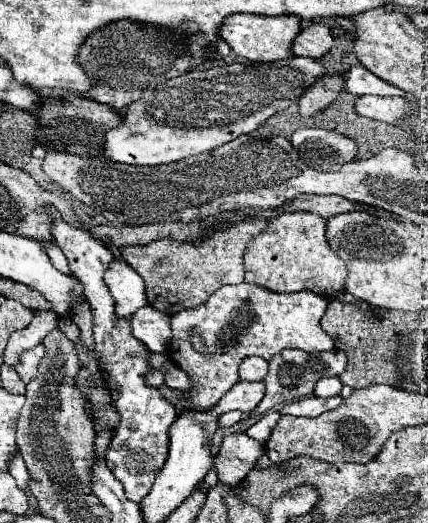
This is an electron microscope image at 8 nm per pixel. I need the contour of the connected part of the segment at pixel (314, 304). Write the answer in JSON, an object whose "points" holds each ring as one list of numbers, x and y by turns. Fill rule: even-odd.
{"points":[[246,282,222,286,206,304,172,316,172,346,168,356,196,382,196,390,188,392,190,400,200,408,210,408,238,382,238,364,246,356,270,360,286,348,300,348,312,354,332,350,334,340,320,326,326,306,326,298,308,290,276,294],[192,336,198,336,198,344,194,344]]}

